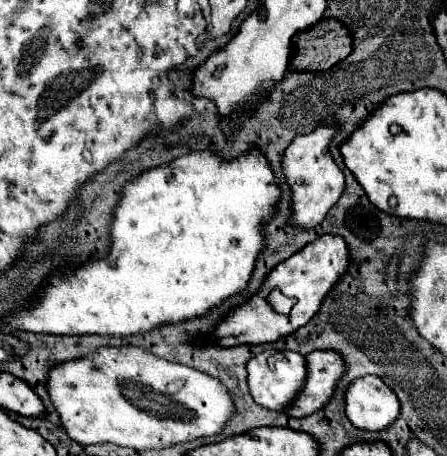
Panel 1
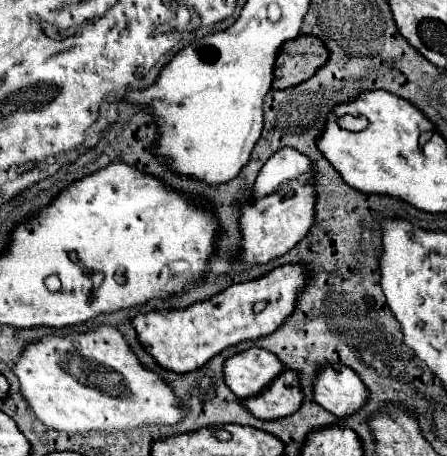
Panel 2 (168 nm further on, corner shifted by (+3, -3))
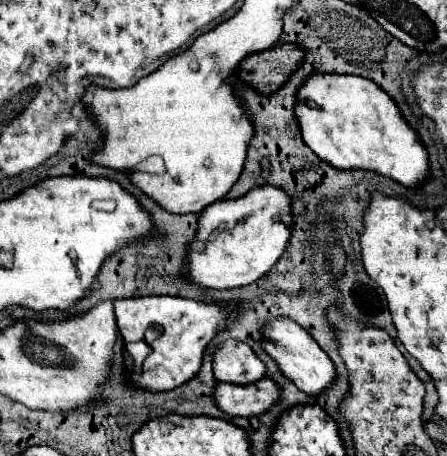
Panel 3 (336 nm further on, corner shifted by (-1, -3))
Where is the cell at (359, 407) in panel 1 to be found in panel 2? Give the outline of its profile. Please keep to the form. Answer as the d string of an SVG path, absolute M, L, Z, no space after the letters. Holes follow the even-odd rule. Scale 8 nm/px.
M343 365L325 367L315 381L315 401L339 419L355 415L367 405L369 391L361 377Z

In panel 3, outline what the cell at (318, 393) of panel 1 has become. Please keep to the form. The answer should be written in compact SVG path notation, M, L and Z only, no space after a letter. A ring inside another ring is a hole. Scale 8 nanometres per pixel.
M267 377L249 385L217 381L211 397L223 413L231 417L251 417L267 411L275 403L275 399L279 399L279 387L273 379Z

